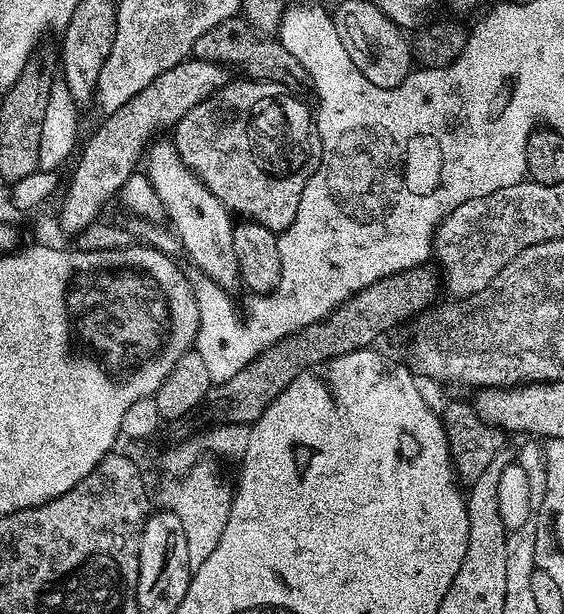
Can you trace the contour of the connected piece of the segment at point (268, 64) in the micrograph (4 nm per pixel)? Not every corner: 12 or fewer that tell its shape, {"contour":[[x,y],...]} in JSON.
{"contour":[[237,16],[194,40],[191,57],[312,90],[298,56]]}

